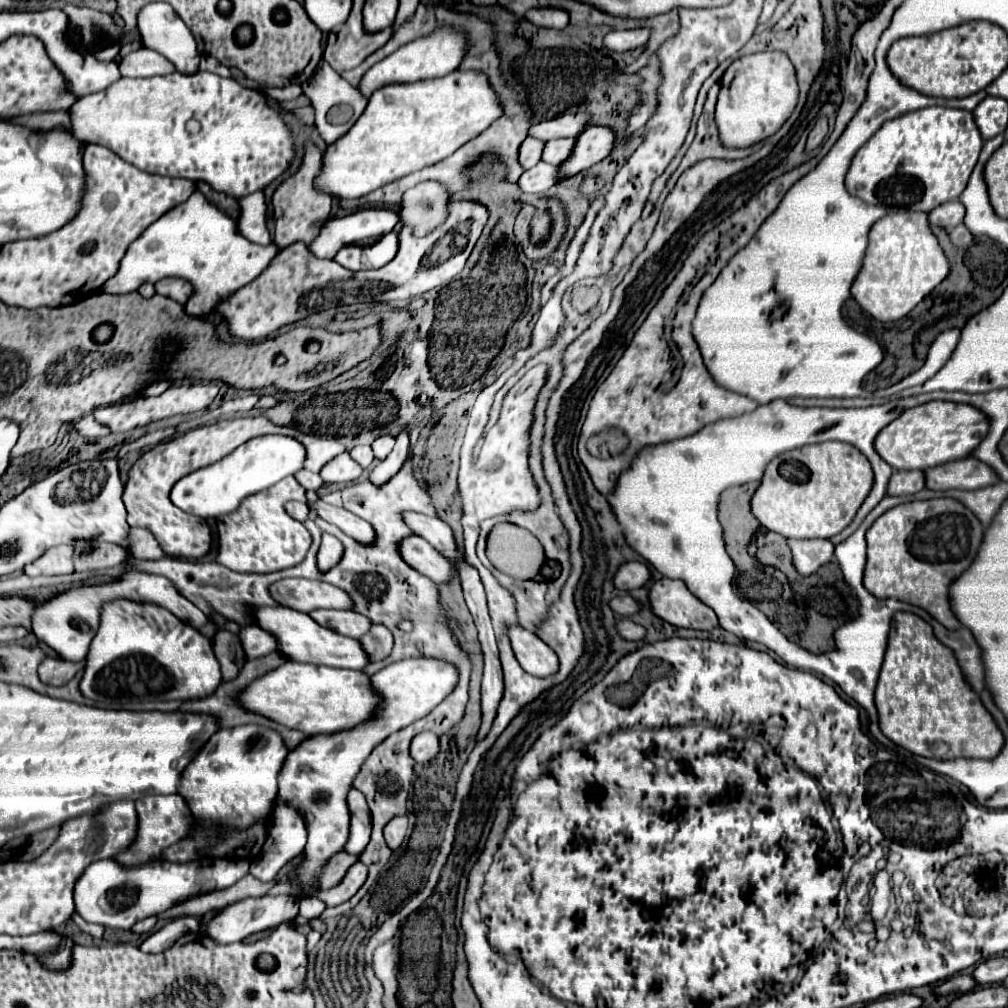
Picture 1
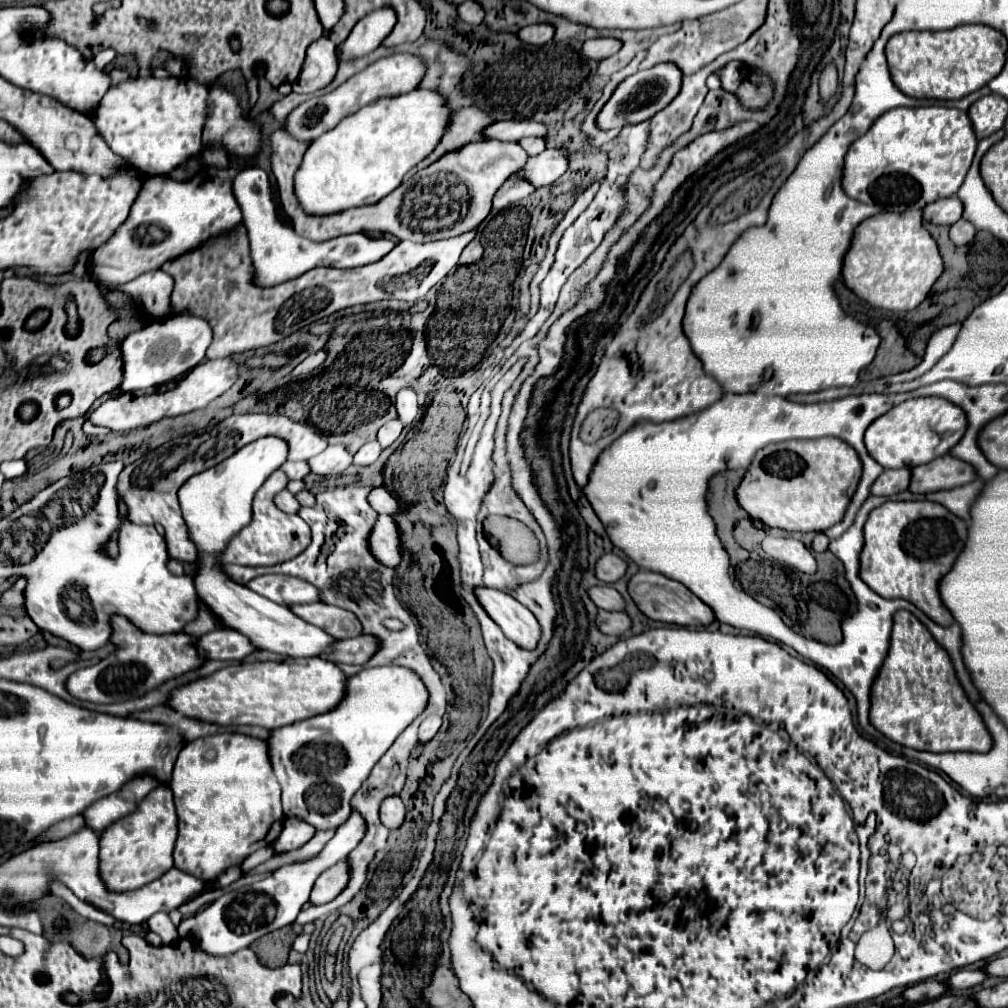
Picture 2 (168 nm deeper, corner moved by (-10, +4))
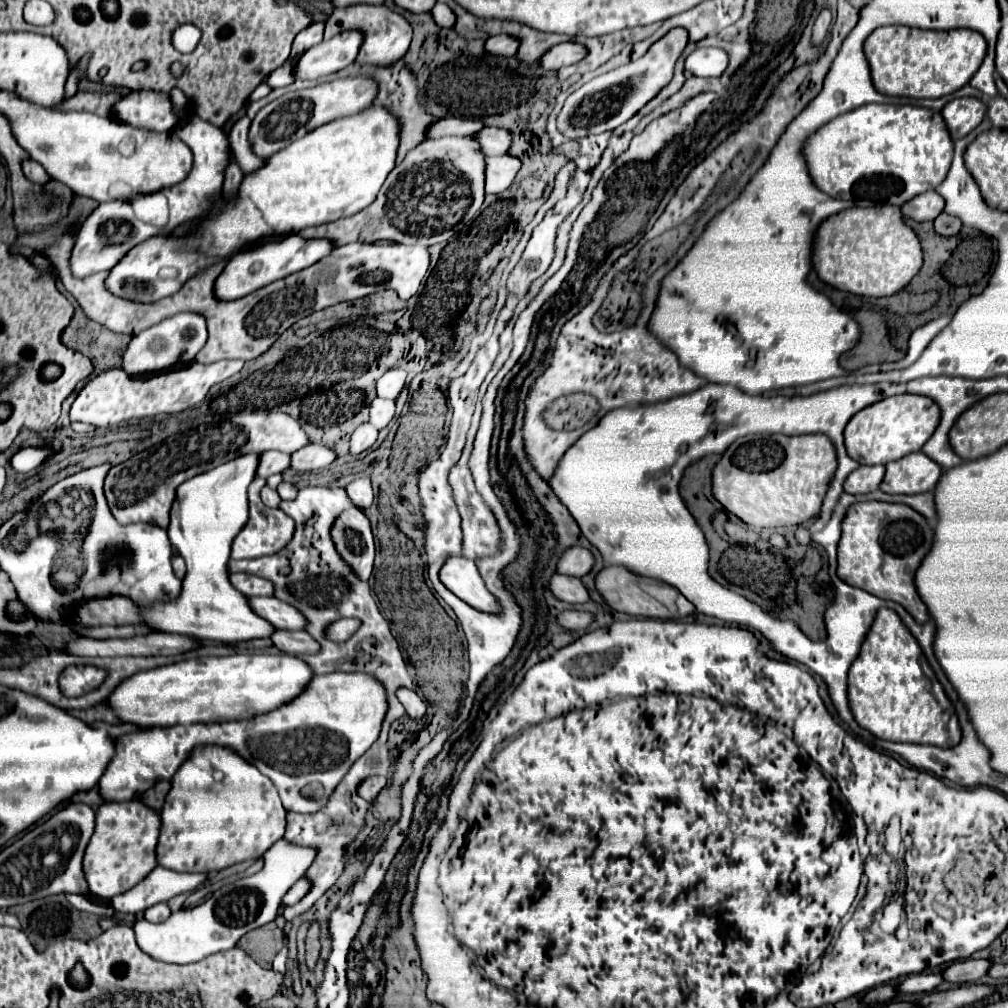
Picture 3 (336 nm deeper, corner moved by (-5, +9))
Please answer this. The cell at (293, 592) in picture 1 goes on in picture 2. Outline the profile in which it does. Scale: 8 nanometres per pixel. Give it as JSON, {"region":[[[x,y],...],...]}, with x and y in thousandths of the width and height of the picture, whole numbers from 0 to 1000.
{"region":[[[264,569],[258,573],[252,573],[250,577],[244,579],[248,585],[254,589],[288,601],[288,599],[304,599],[304,597],[315,597],[317,587],[306,579],[304,575],[292,573],[292,571],[280,571],[280,569]]]}

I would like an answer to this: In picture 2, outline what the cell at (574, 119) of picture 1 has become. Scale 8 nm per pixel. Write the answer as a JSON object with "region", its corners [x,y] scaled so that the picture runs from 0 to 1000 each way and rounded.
{"region":[[[496,119],[490,121],[488,125],[484,125],[484,129],[480,129],[480,133],[484,133],[486,139],[506,139],[506,141],[514,141],[520,135],[540,135],[542,127],[534,121],[524,121],[524,119]]]}

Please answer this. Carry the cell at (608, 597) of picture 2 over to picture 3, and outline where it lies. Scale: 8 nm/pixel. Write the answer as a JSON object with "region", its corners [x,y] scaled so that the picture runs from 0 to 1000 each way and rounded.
{"region":[[[551,570],[547,574],[547,586],[561,598],[582,598],[586,594],[578,576],[564,570]]]}

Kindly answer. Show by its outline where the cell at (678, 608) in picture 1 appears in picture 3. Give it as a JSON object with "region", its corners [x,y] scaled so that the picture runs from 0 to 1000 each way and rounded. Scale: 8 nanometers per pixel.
{"region":[[[600,563],[590,572],[592,584],[598,594],[614,608],[622,608],[628,612],[646,612],[646,614],[680,614],[689,608],[689,600],[678,592],[678,588],[658,576],[632,570],[622,563]]]}

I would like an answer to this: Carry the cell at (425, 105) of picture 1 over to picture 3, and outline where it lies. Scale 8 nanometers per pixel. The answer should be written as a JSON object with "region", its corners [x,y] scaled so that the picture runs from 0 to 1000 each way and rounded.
{"region":[[[368,104],[358,112],[311,128],[305,136],[269,154],[255,172],[241,176],[235,199],[221,201],[219,197],[217,203],[201,215],[193,235],[154,235],[130,247],[130,251],[114,263],[114,269],[108,271],[106,285],[110,291],[130,299],[156,299],[176,291],[182,281],[201,265],[249,241],[289,229],[295,231],[309,225],[313,215],[322,215],[320,219],[324,221],[356,211],[372,199],[378,184],[390,170],[396,136],[398,120],[380,104]]]}

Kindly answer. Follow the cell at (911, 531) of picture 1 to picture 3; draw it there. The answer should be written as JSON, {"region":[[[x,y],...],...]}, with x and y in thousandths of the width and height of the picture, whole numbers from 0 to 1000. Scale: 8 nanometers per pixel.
{"region":[[[878,497],[846,499],[836,515],[836,531],[830,545],[830,570],[842,580],[868,588],[868,592],[894,598],[908,612],[908,616],[920,618],[924,610],[910,588],[908,568],[926,541],[926,535],[928,525],[902,501]]]}

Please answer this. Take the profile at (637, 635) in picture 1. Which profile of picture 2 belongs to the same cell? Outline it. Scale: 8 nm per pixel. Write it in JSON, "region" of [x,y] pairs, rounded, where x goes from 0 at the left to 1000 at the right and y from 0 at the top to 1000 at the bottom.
{"region":[[[593,605],[591,623],[593,623],[597,629],[617,631],[617,629],[621,629],[623,623],[625,623],[625,613],[623,613],[619,607],[599,607],[599,605]]]}

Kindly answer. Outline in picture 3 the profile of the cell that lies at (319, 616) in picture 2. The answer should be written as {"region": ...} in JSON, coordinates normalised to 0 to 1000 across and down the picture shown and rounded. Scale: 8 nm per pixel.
{"region":[[[251,592],[249,602],[259,610],[265,612],[275,624],[297,626],[307,620],[305,612],[291,600],[275,594],[275,592]]]}

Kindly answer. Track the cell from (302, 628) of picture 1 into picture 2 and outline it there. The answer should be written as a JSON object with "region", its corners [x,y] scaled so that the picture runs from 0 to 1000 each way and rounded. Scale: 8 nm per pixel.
{"region":[[[272,433],[258,435],[236,446],[230,454],[183,478],[183,482],[177,486],[177,498],[181,504],[181,514],[187,522],[187,530],[196,546],[192,567],[194,587],[196,593],[216,613],[216,617],[222,623],[242,629],[250,639],[254,639],[254,645],[268,645],[290,653],[308,653],[325,647],[331,633],[321,625],[298,615],[284,601],[266,593],[258,593],[258,589],[230,577],[220,565],[220,548],[224,546],[230,532],[250,516],[250,494],[254,486],[272,466],[284,458],[284,452],[286,440],[282,437]]]}

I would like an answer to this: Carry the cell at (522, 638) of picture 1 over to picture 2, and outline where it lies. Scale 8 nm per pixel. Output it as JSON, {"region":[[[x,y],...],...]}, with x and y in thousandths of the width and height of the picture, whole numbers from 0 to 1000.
{"region":[[[472,581],[470,589],[482,609],[498,623],[502,633],[522,645],[532,643],[536,633],[536,619],[522,601],[518,601],[506,589],[484,581]]]}

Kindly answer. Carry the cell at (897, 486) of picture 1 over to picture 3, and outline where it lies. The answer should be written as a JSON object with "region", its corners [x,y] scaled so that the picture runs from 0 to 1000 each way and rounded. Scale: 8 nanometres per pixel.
{"region":[[[854,461],[840,473],[838,477],[838,489],[852,491],[852,489],[864,489],[870,487],[878,471],[878,461]]]}

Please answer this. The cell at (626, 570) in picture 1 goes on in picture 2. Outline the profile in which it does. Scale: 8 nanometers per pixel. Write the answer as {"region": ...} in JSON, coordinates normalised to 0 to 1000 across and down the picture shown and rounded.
{"region":[[[599,550],[593,554],[589,567],[591,567],[591,573],[595,577],[611,577],[613,573],[619,571],[621,558],[611,550]]]}

